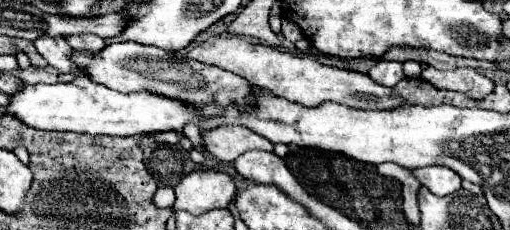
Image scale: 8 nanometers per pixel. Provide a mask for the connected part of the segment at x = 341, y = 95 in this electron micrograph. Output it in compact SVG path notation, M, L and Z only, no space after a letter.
M219 36L213 42L203 42L201 46L191 48L187 52L187 58L235 72L235 74L247 78L251 84L259 86L261 90L269 90L275 96L283 96L283 98L287 98L291 102L299 102L303 106L319 106L327 100L333 100L333 102L339 102L339 104L345 104L351 108L385 110L385 108L395 108L397 104L401 104L397 98L393 98L391 88L375 84L367 74L331 68L331 66L319 64L317 60L311 60L307 56L281 52L277 48L253 44L253 42L247 42L237 36Z

